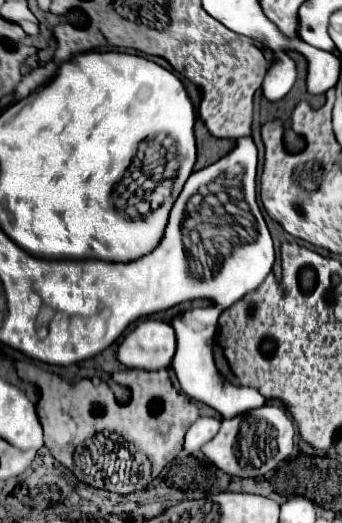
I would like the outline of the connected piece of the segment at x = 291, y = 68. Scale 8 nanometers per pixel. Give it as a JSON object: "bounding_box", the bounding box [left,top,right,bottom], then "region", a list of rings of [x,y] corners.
{"bounding_box":[261,52,297,102],"region":[[[275,52],[275,62],[271,64],[263,80],[263,88],[261,88],[263,96],[269,102],[279,102],[289,94],[295,80],[297,80],[297,70],[291,56],[287,52]]]}

